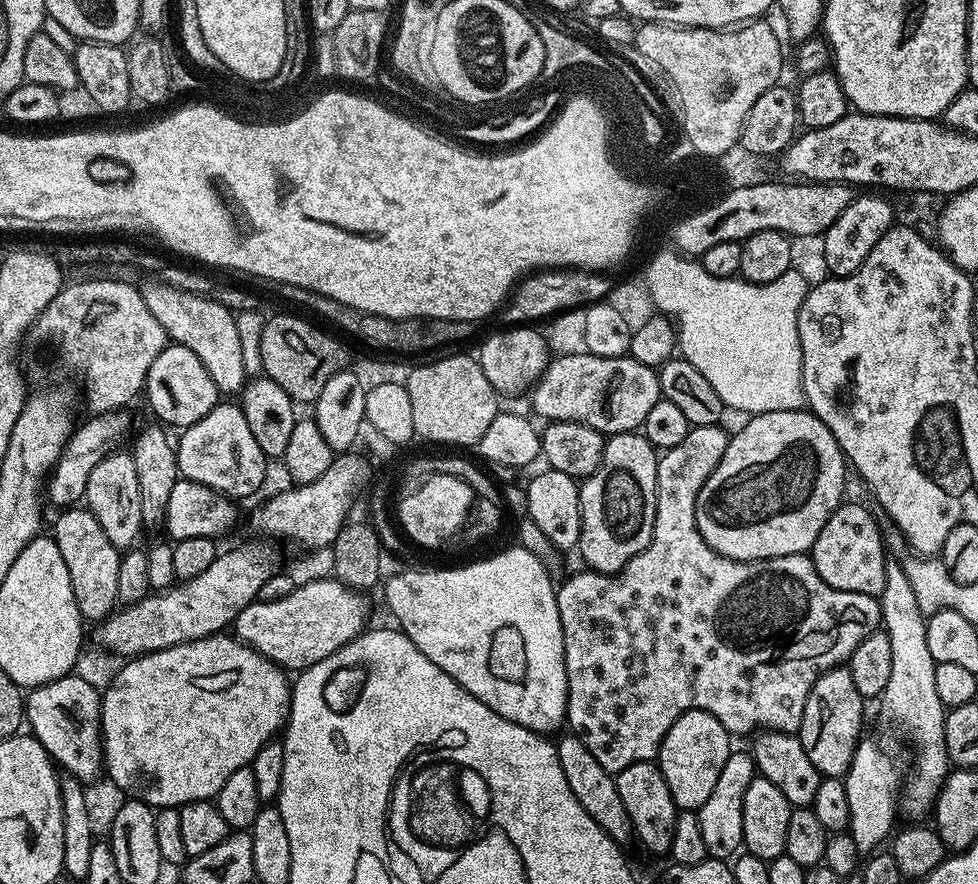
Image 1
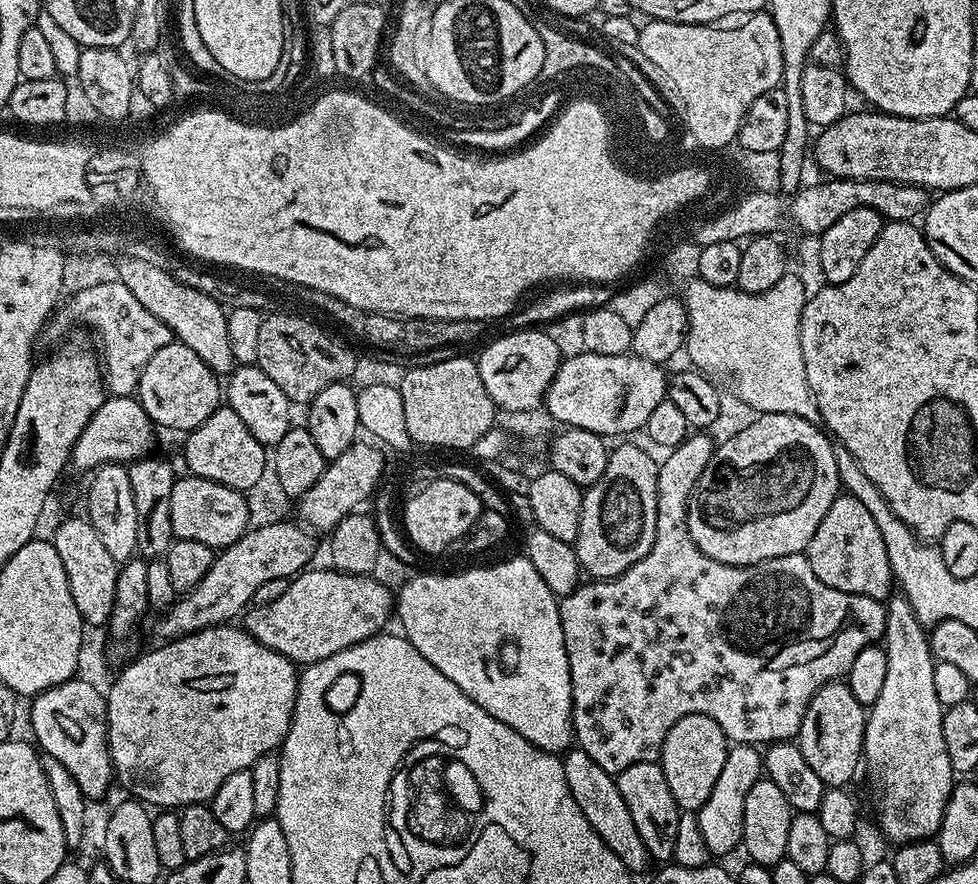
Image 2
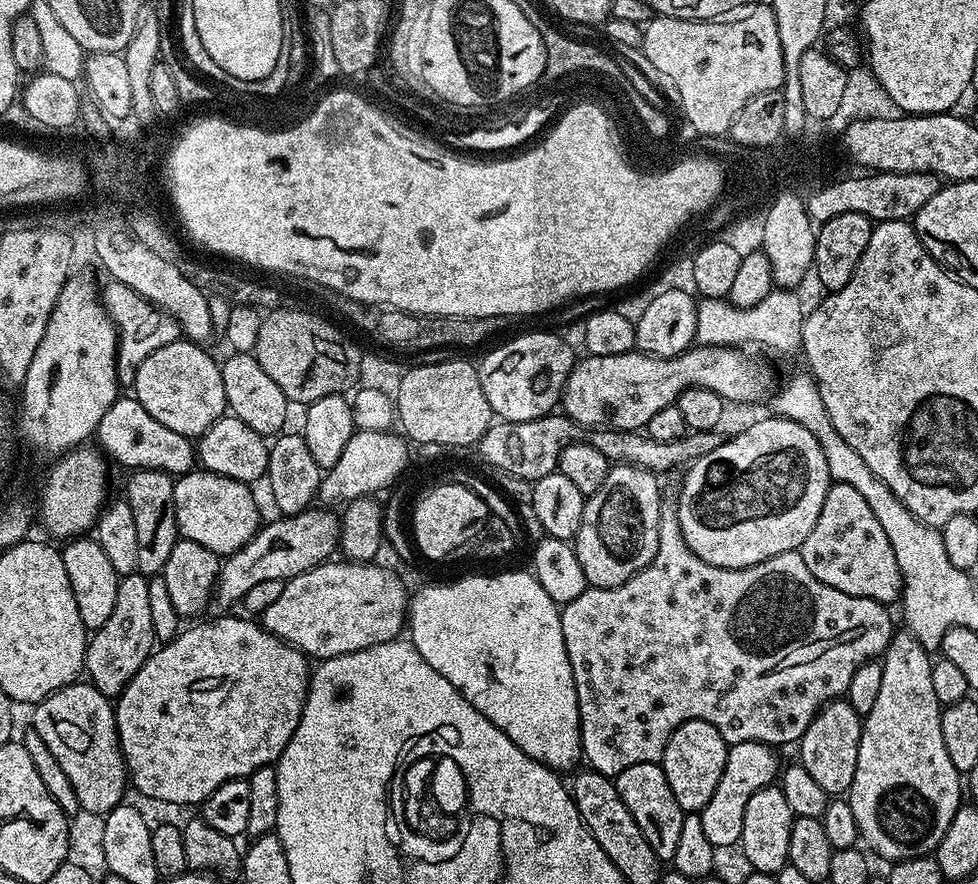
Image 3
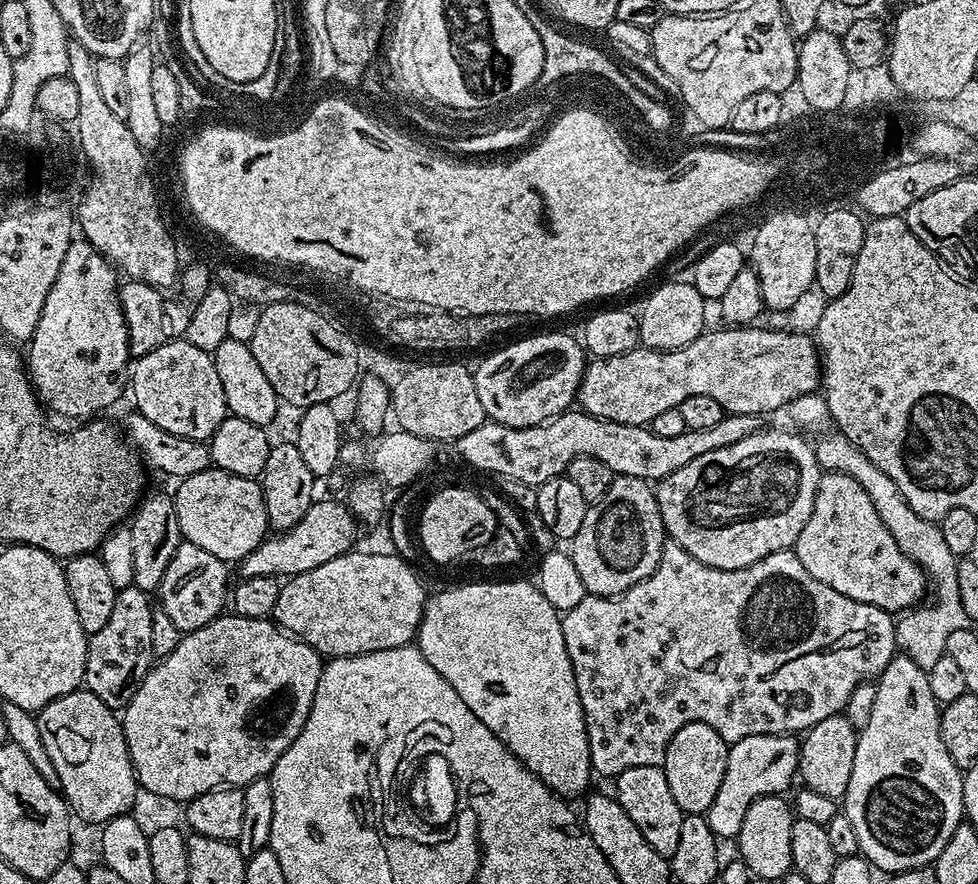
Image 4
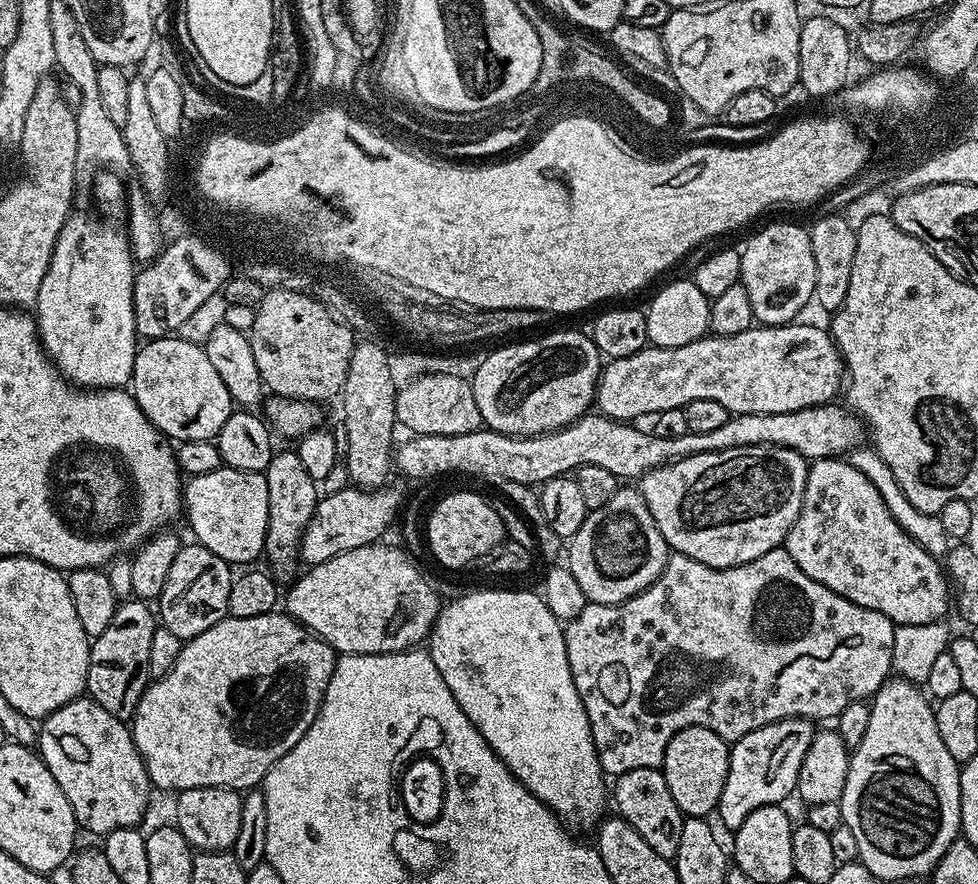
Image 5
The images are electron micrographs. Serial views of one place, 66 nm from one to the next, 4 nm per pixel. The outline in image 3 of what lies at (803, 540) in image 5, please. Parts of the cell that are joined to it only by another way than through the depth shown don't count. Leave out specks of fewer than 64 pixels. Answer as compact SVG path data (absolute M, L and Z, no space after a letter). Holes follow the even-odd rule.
M833 483L826 494L826 502L822 502L822 514L818 514L814 530L806 534L798 551L818 582L834 586L834 590L842 590L842 594L870 598L885 606L891 605L891 600L901 599L904 579L898 570L898 558L894 558L890 538L886 538L882 522L874 518L874 510L870 510L866 498L862 498L854 486Z

